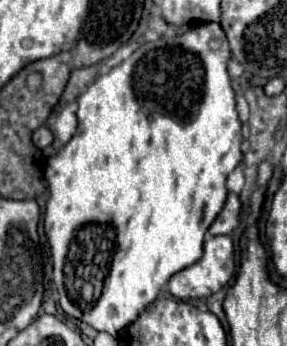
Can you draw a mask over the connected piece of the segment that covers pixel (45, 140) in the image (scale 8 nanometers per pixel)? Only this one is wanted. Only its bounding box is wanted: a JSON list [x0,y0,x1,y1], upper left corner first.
[32,126,54,148]

